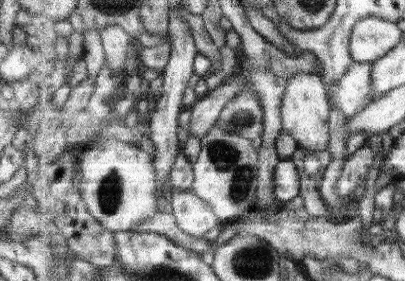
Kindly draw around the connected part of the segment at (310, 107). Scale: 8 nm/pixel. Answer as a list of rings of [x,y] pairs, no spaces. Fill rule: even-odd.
[[[299,72],[290,79],[283,104],[284,126],[287,133],[294,135],[300,142],[300,147],[305,147],[310,152],[330,150],[333,107],[330,89],[324,80],[323,73]]]

